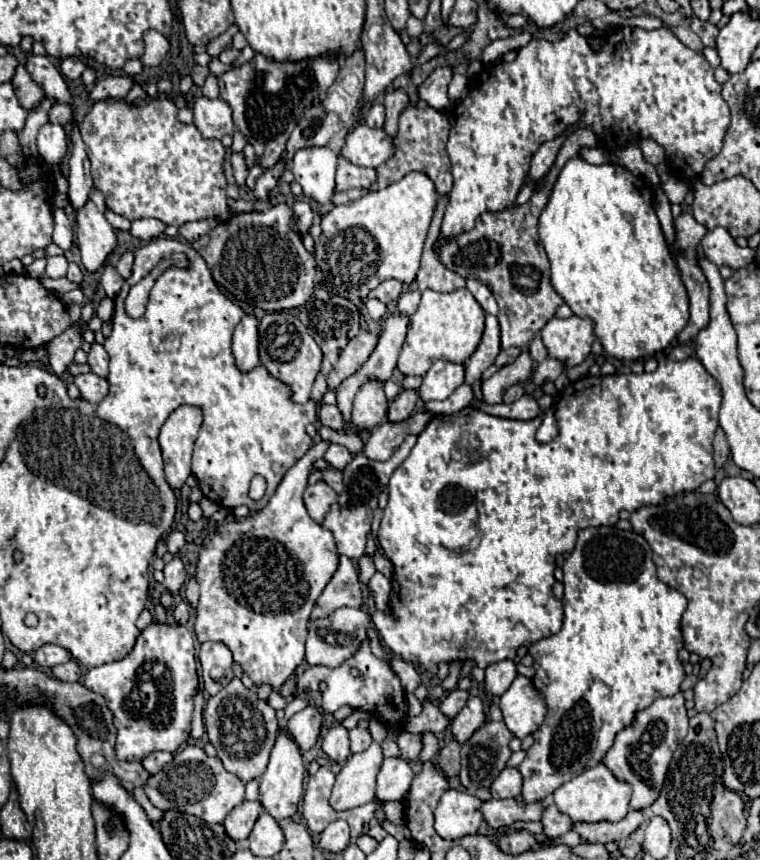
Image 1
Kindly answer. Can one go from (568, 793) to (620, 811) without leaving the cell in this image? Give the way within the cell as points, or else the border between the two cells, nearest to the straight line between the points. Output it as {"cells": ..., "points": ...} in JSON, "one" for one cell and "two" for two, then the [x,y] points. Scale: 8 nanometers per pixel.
{"cells":"one","points":[[592,806]]}

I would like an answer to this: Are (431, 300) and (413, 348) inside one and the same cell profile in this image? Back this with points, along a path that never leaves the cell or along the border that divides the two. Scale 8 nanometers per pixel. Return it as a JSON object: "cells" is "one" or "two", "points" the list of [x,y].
{"cells":"one","points":[[430,326]]}

